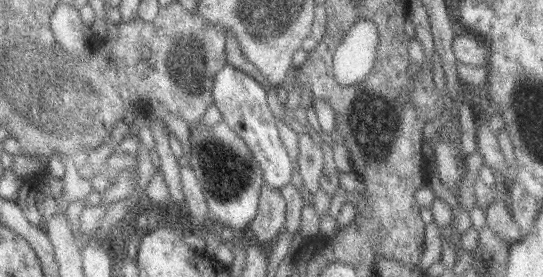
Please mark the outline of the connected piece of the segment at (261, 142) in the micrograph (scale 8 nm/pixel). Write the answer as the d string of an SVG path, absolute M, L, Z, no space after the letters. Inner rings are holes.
M225 65L213 76L210 92L211 101L220 113L222 122L241 138L252 158L256 161L263 178L263 184L270 188L279 189L288 183L294 165L290 162L279 139L275 118L266 105L264 87L251 76L232 66Z

